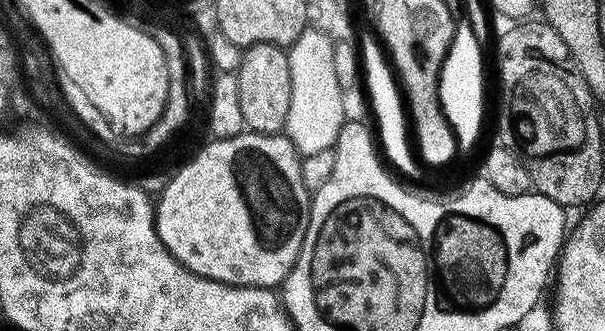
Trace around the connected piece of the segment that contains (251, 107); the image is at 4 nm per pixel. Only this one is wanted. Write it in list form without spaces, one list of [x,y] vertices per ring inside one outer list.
[[[260,43],[243,52],[236,70],[240,87],[240,115],[243,126],[252,133],[278,135],[286,128],[288,103],[292,103],[292,75],[287,50],[280,45]]]

